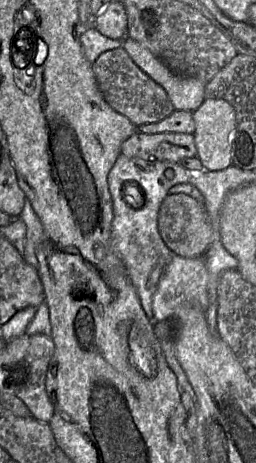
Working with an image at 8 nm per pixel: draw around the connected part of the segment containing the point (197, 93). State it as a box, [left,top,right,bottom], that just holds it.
[121,36,205,112]

